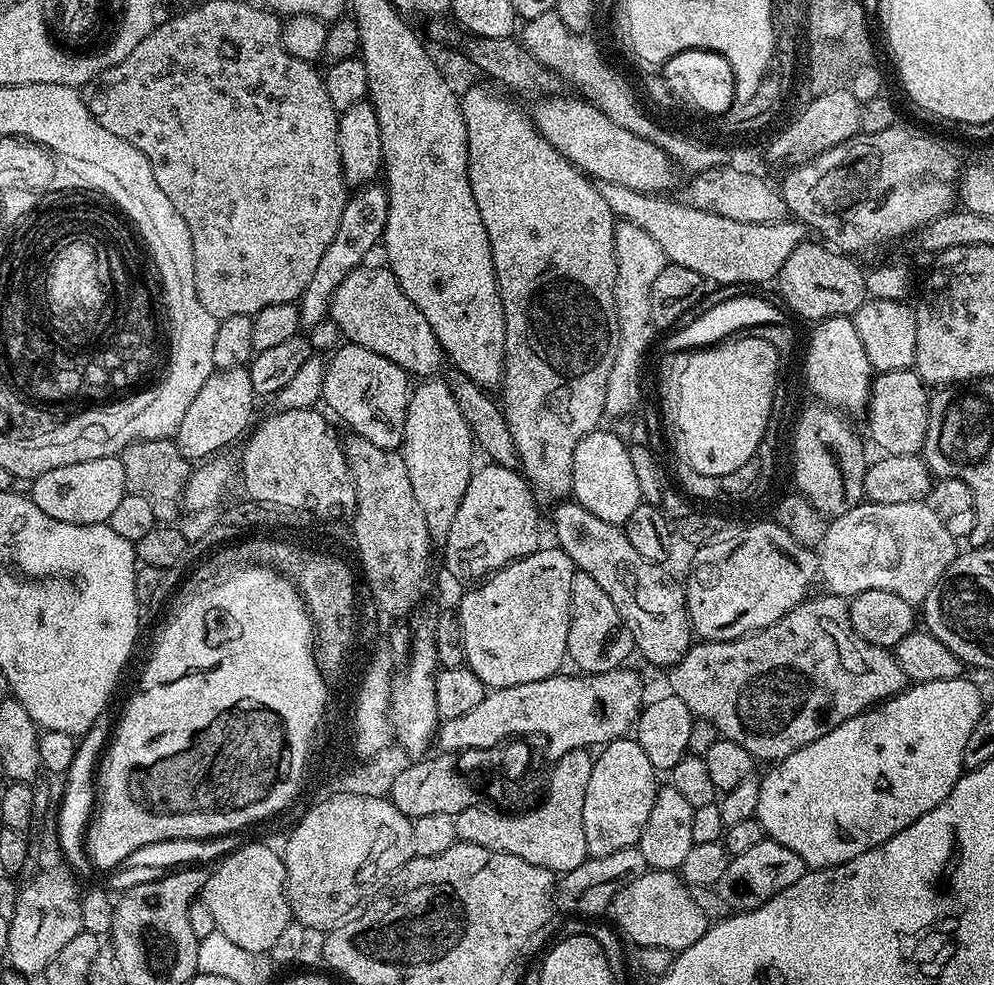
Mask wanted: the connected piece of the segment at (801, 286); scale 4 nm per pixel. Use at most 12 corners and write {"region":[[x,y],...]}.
{"region":[[802,243],[778,275],[804,320],[851,318],[868,296],[851,255]]}

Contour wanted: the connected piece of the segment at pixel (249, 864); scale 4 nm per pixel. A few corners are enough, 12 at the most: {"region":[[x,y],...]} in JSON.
{"region":[[229,852],[202,898],[217,932],[267,953],[290,923],[283,855]]}

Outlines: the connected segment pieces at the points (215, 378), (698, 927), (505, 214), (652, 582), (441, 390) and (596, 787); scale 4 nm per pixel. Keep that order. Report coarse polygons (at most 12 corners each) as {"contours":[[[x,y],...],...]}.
{"contours":[[[247,367],[213,371],[174,437],[190,462],[239,441],[258,397]],[[650,870],[613,898],[633,945],[679,954],[710,927],[675,871]],[[460,96],[506,426],[572,496],[618,354],[617,221],[512,100]],[[572,498],[555,543],[661,670],[694,643],[681,581]],[[447,383],[408,398],[402,455],[431,551],[449,541],[474,441]],[[635,738],[595,753],[589,857],[639,845],[658,770]]]}

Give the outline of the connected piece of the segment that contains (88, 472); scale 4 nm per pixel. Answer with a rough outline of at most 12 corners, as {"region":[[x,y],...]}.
{"region":[[119,456],[31,481],[42,514],[103,524],[128,491]]}

